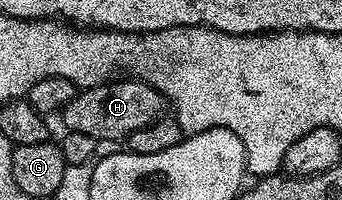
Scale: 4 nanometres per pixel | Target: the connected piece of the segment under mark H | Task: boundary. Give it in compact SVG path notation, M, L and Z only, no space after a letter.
M124 77L121 83L104 81L99 85L89 85L77 90L74 101L70 101L62 112L64 127L69 131L89 134L94 139L114 138L127 140L134 129L149 127L166 111L164 94L143 80L135 77Z

